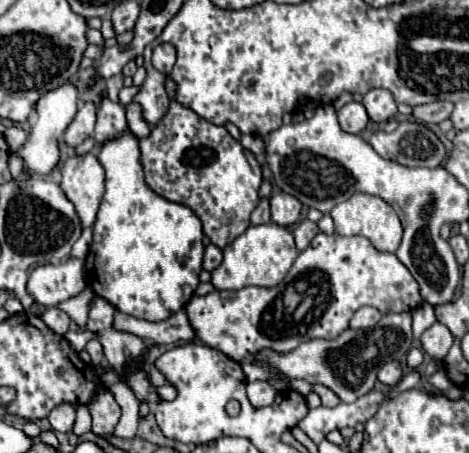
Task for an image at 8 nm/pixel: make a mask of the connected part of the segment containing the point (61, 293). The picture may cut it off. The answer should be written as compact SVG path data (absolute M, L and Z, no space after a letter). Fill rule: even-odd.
M66 259L58 265L38 265L28 273L26 283L26 291L46 307L54 307L60 301L78 295L84 287L86 279L82 259Z

